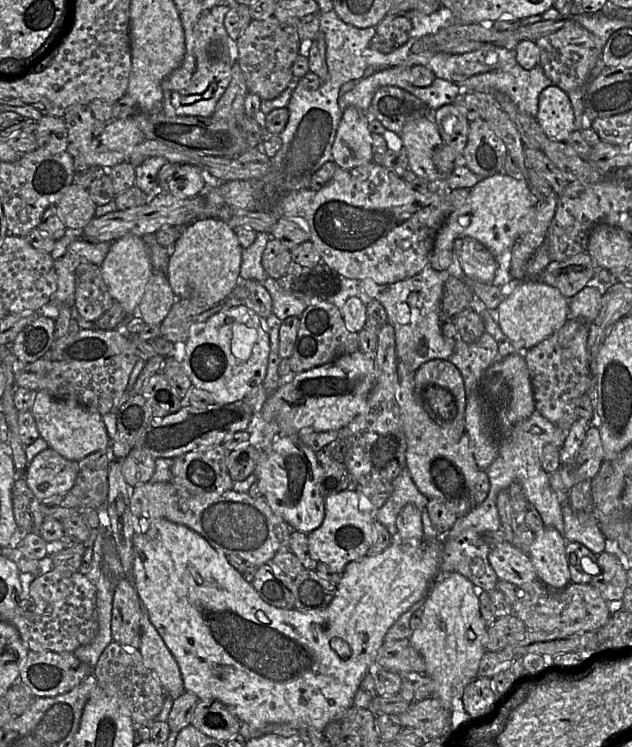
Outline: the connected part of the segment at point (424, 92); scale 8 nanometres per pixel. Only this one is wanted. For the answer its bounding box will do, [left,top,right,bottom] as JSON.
[403,78,462,111]

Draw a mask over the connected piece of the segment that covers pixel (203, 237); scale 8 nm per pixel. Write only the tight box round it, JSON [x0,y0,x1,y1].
[167,218,242,306]

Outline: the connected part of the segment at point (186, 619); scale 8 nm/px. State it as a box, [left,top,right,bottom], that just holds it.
[133,519,443,731]

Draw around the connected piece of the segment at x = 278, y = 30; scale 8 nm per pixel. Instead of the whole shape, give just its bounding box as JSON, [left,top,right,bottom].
[236,16,301,100]

